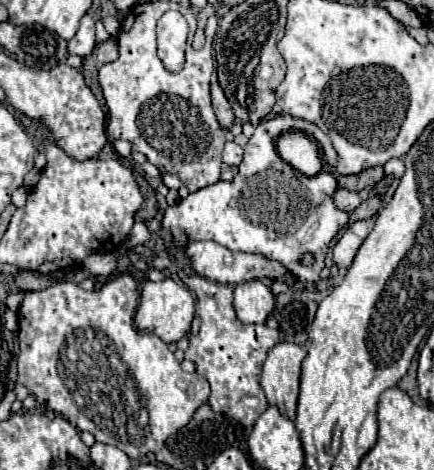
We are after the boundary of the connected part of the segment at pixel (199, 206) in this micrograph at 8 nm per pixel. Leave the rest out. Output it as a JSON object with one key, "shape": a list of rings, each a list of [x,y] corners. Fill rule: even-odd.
{"shape":[[[279,115],[275,119],[261,121],[245,145],[245,157],[233,181],[217,181],[167,207],[163,227],[171,231],[175,243],[185,247],[189,241],[211,239],[231,251],[261,253],[269,259],[281,261],[303,285],[317,283],[329,243],[347,223],[349,215],[333,203],[337,179],[329,171],[305,177],[277,155],[275,139],[291,129],[315,137],[323,149],[333,149],[329,135],[305,119]],[[305,253],[313,255],[313,265],[301,265]]]}

